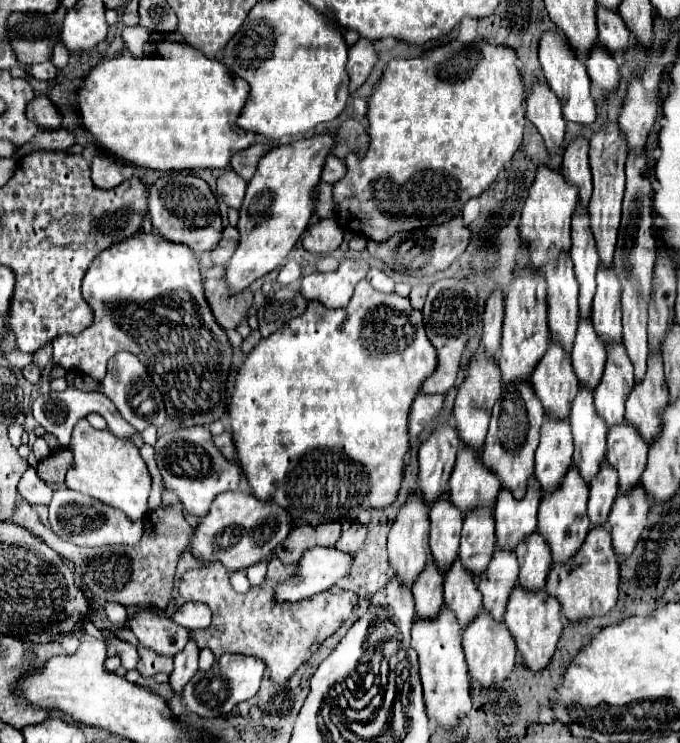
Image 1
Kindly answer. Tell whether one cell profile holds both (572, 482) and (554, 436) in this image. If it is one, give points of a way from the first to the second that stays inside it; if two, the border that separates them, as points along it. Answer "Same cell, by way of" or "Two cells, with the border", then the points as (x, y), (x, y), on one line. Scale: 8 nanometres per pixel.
Two cells, with the border (543, 495), (552, 493), (557, 489), (561, 479), (572, 464)

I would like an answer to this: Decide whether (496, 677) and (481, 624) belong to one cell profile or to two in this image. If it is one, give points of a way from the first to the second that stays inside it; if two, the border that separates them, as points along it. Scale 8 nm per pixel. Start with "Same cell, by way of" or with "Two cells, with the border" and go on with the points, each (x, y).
Same cell, by way of (499, 673)

